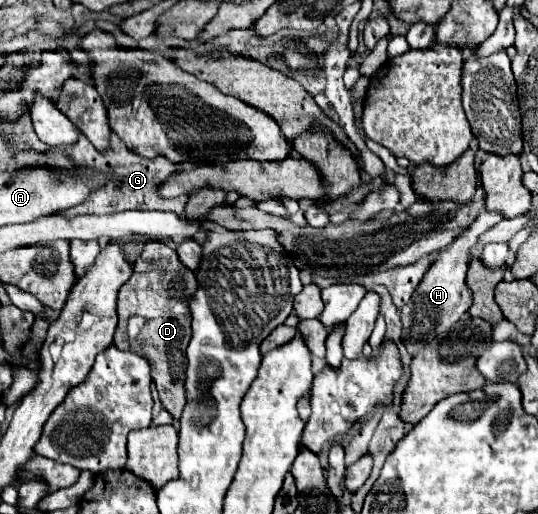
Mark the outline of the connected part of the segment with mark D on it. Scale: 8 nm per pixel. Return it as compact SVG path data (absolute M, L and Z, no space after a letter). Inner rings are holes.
M146 242L142 254L134 264L130 280L120 288L118 294L118 328L114 332L114 346L148 360L152 380L160 394L160 402L174 420L180 420L182 408L186 404L186 346L192 336L192 316L188 300L190 296L194 296L196 288L198 282L194 272L182 266L176 250L162 242ZM132 314L144 316L146 324L140 332L130 334L128 322Z

